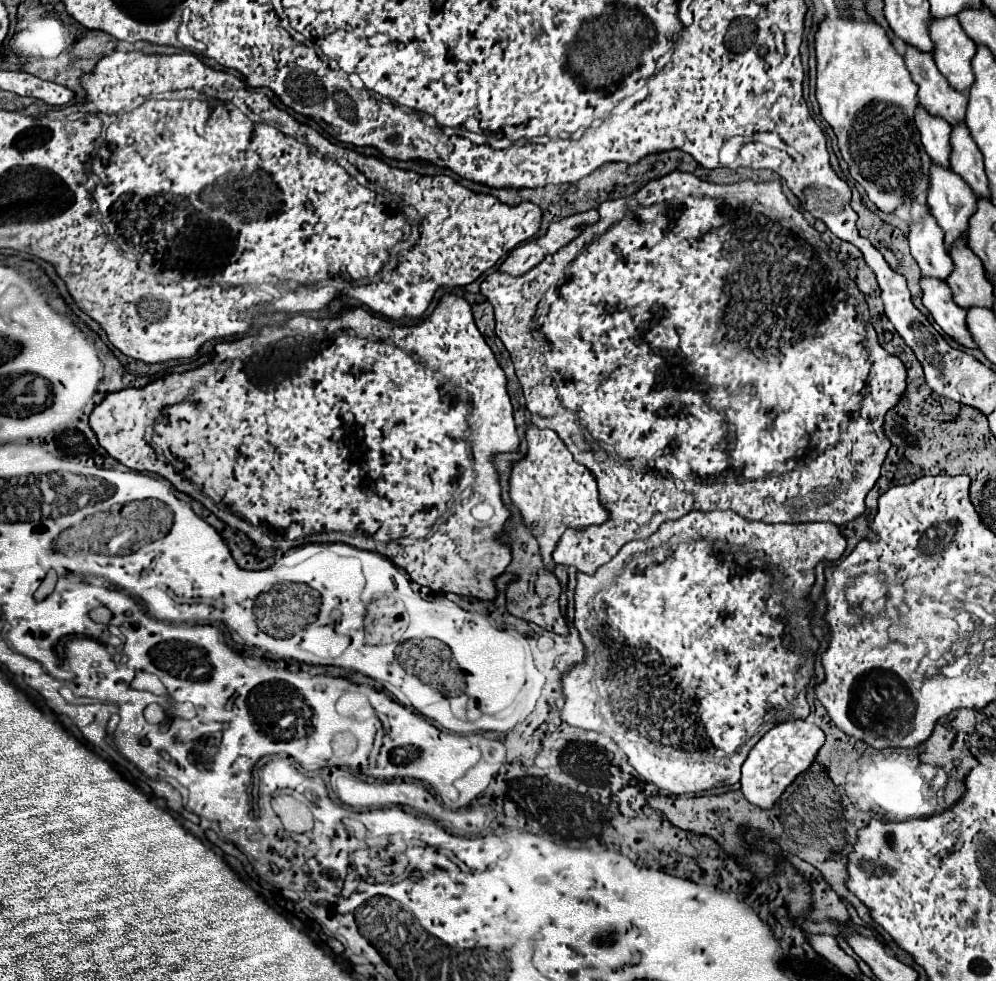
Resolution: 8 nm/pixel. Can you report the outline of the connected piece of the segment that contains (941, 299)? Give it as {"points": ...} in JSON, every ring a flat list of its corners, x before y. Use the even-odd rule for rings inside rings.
{"points":[[922,279,920,285,924,287,924,307,942,327,942,331,962,347,978,349,966,325,966,311,954,303,950,287,946,283,936,283,936,279]]}

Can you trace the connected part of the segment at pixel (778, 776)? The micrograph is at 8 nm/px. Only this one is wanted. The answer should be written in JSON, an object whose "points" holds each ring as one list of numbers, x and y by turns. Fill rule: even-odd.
{"points":[[810,719,806,721,786,721,776,725,774,729,770,729,750,751,748,759,742,765,742,779,740,779,740,789,744,791,746,799,750,799,750,803,768,809,772,807,772,803,776,803,780,791,784,791,784,787,788,787,788,783,792,783,792,779,796,779,796,775,800,775,802,771,806,771,816,753,818,747,824,743,824,733,820,727,816,727]]}

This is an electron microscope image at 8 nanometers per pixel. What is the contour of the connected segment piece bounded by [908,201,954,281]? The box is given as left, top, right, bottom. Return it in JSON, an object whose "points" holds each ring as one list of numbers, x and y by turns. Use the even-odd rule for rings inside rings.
{"points":[[914,201,912,217,916,221,912,221,908,235,912,255,920,265,922,277,936,277,940,281,946,281,954,271,954,263,948,251,944,251,944,233,936,227,936,219,930,215,922,217,922,211,922,205]]}

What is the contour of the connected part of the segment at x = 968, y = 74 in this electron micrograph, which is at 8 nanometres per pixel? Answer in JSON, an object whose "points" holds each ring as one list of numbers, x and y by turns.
{"points":[[956,17,940,21,932,19,930,37,936,43,934,61,938,71,942,71,942,75,952,87,956,87,956,91,968,91,974,83,972,59,976,55,976,43,968,39]]}

